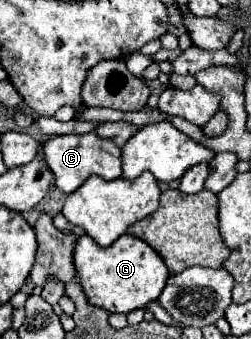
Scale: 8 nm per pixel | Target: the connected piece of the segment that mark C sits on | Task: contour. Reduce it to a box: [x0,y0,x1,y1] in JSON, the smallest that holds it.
[43,133,121,193]

